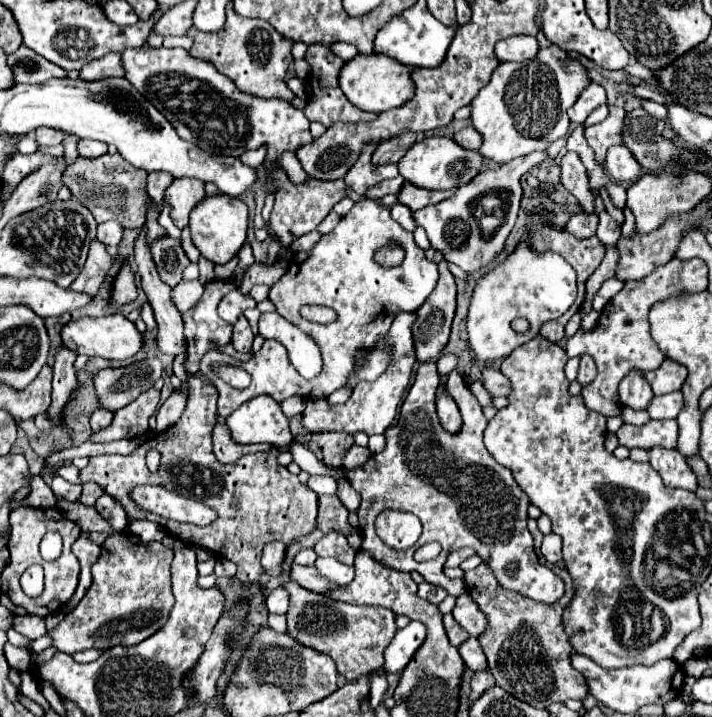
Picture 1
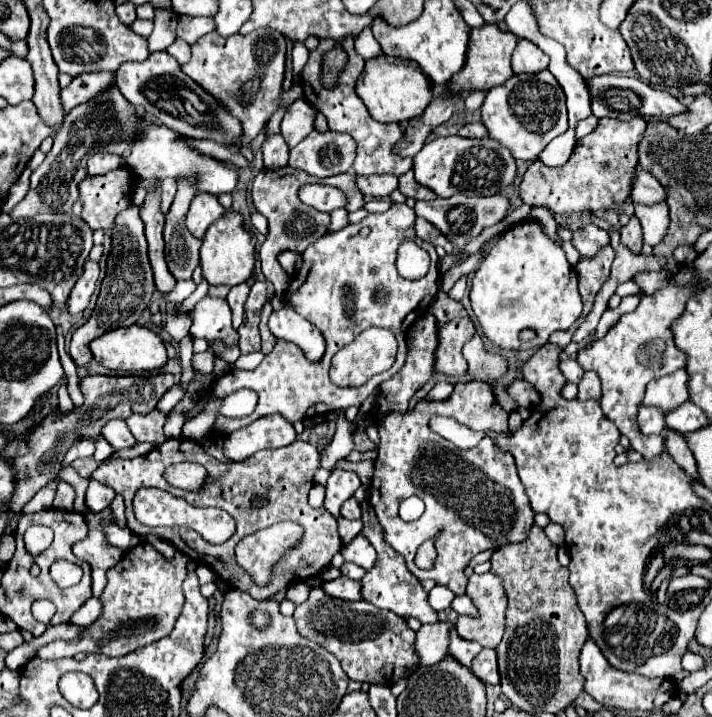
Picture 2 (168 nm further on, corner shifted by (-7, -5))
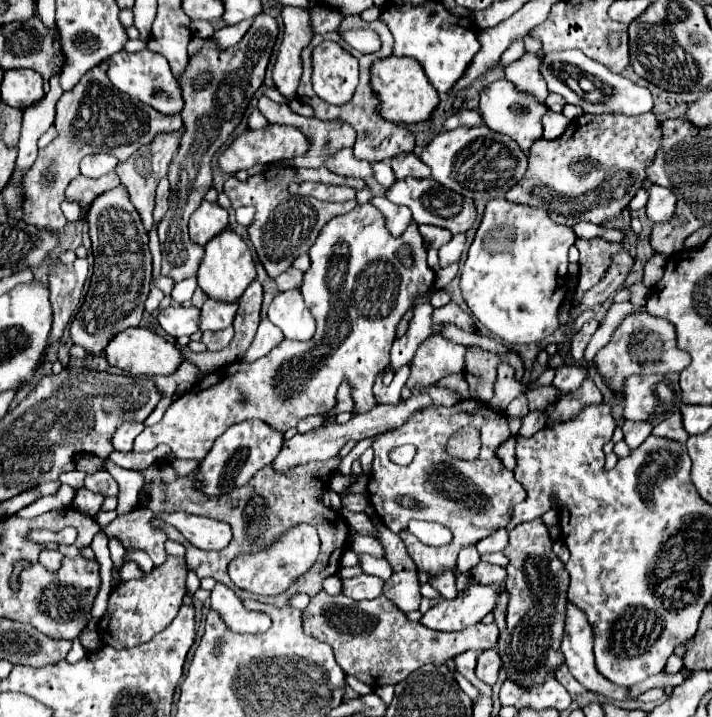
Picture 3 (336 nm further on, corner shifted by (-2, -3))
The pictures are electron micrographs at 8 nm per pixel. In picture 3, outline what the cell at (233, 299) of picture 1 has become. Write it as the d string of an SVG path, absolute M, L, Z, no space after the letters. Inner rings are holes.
M206 299L200 307L200 331L220 331L232 325L238 303L216 303L214 299Z

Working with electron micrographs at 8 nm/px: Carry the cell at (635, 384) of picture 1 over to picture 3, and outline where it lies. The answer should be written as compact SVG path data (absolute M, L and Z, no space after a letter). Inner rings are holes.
M624 421L620 429L622 429L624 441L630 449L636 449L638 445L642 445L642 441L652 433L652 425L644 423L644 421Z

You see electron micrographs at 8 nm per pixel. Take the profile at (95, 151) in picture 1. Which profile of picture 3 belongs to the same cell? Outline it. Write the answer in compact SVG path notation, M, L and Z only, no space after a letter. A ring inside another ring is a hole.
M88 155L80 161L80 173L84 177L102 177L104 173L114 171L118 159L112 155Z

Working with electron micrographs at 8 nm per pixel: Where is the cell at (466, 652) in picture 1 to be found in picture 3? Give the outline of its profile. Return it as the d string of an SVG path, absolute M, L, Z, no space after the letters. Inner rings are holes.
M496 649L484 651L478 655L478 665L476 665L476 677L484 681L486 685L494 685L498 681L498 671L502 667L500 655Z

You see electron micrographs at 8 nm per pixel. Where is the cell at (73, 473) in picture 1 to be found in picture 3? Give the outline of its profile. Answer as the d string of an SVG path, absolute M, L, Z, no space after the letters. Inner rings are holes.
M129 549L126 551L126 558L137 563L145 573L151 572L154 568L153 562L144 551Z

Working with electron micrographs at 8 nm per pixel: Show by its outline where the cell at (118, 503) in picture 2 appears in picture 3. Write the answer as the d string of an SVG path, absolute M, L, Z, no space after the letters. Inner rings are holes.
M96 471L86 477L86 487L94 493L102 493L104 497L118 493L118 483L108 475L108 471Z

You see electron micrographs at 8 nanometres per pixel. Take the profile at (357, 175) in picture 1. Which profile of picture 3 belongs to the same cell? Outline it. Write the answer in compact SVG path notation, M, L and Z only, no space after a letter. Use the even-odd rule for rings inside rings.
M360 15L344 17L344 21L342 21L342 25L340 25L340 31L348 31L348 29L372 29L372 31L376 31L376 33L380 35L380 41L382 41L380 51L376 51L376 53L360 53L360 51L352 49L348 43L344 43L336 31L334 31L334 33L324 33L324 35L314 35L314 39L310 41L310 45L302 51L302 67L304 67L304 73L302 73L302 81L300 81L300 87L298 87L298 91L296 91L296 93L298 93L296 97L298 97L300 103L310 105L310 107L314 109L314 115L316 115L318 119L340 119L340 121L350 123L350 125L358 131L358 139L356 139L356 145L354 145L354 155L356 155L358 159L366 159L366 161L372 163L372 161L392 159L392 157L398 157L398 155L402 155L402 153L410 153L410 151L414 149L414 135L412 135L408 129L404 129L404 125L392 123L392 121L386 121L386 119L380 117L380 101L378 101L378 95L374 93L374 89L372 89L372 85L370 85L370 67L372 67L372 63L378 61L378 59L384 59L384 57L390 57L390 55L392 55L392 43L394 43L392 33L390 33L390 29L386 27L384 21L376 19L376 21L372 21L372 23L366 23L366 21L362 21ZM322 41L336 41L336 43L342 45L344 49L350 49L350 53L360 61L360 83L358 83L358 89L356 89L356 93L354 93L352 101L346 103L346 105L340 105L340 107L322 101L322 99L314 93L314 89L312 89L312 79L310 79L310 77L312 77L312 51L314 51L314 47L318 47L318 43L322 43Z

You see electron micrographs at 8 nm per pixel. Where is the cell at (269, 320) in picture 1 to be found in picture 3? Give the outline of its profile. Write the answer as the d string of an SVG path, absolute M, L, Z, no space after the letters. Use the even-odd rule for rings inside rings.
M298 289L276 295L268 307L268 319L284 333L286 339L294 341L308 341L316 329L316 321L310 309L306 309Z

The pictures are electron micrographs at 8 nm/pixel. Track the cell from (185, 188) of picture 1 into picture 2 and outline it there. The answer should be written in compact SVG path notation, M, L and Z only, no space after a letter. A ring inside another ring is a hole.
M197 193L195 199L191 201L189 211L187 211L187 219L185 219L187 229L189 229L195 237L203 239L207 227L209 227L213 221L217 221L223 213L225 213L225 209L221 207L221 203L217 201L215 195Z

